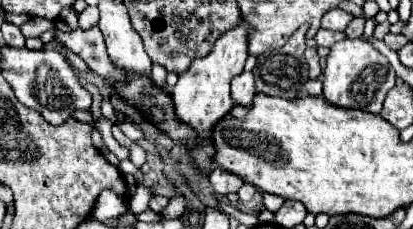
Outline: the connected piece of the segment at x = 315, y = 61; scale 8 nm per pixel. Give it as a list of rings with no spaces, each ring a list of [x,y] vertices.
[[[306,48],[305,61],[308,66],[309,78],[319,78],[321,68],[319,68],[319,55],[317,53],[317,48]]]

